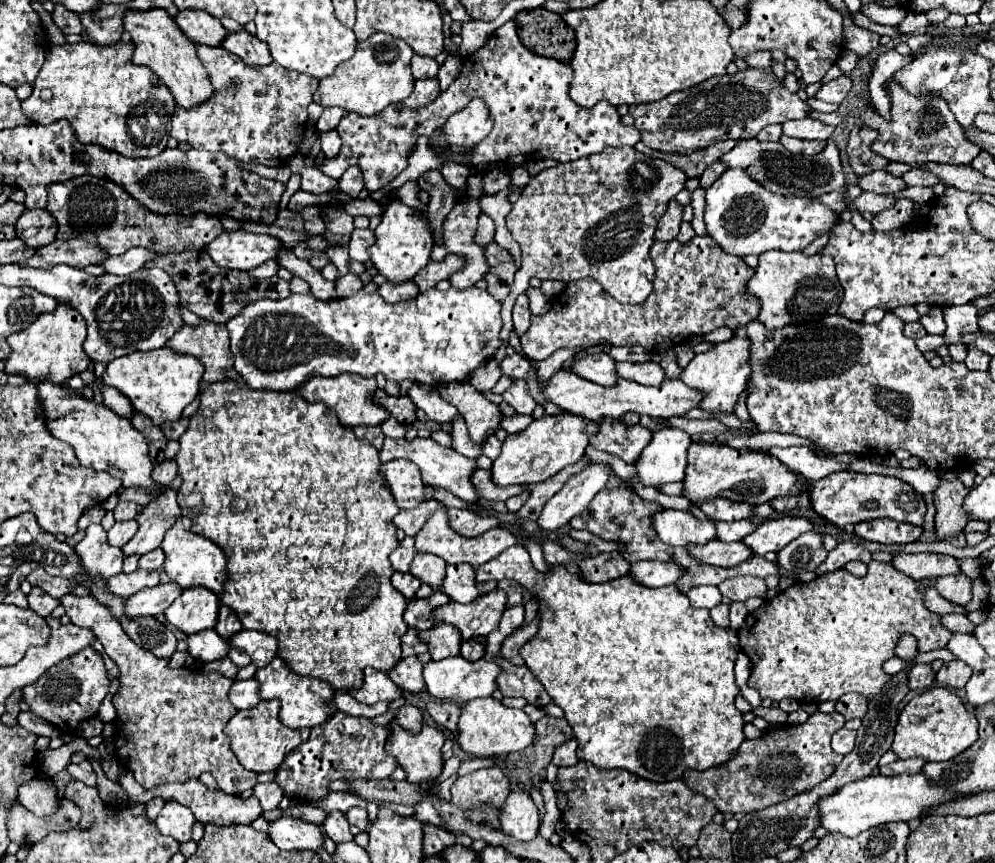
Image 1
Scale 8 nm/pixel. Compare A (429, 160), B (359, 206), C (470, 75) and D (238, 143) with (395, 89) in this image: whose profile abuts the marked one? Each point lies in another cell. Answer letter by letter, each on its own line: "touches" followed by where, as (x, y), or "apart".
A: apart
B: apart
C: touches (374, 113)
D: touches (315, 90)

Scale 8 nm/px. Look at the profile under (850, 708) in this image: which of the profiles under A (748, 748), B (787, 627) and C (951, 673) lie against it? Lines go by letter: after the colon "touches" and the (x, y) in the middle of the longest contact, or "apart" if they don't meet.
A: touches (841, 715)
B: touches (855, 693)
C: apart

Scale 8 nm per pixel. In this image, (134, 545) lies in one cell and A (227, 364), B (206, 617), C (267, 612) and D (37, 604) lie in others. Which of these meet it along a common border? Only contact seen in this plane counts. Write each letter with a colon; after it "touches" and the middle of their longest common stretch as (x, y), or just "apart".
A: apart
B: apart
C: touches (178, 503)
D: apart

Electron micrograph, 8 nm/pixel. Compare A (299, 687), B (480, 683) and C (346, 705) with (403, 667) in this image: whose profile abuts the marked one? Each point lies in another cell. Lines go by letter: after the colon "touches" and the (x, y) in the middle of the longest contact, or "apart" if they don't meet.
A: apart
B: touches (422, 676)
C: apart

